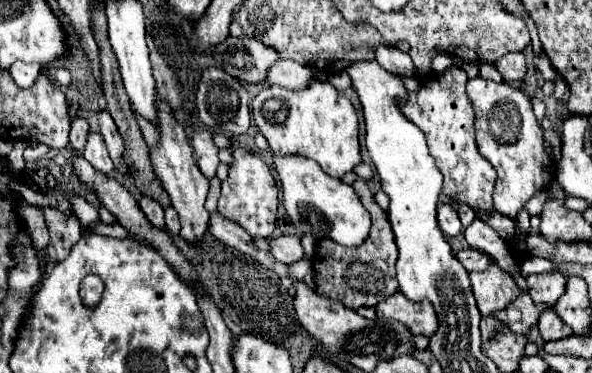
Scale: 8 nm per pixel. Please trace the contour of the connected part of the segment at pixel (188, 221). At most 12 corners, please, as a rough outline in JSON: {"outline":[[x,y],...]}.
{"outline":[[159,101],[151,163],[189,243],[203,239],[209,181],[183,127]]}

